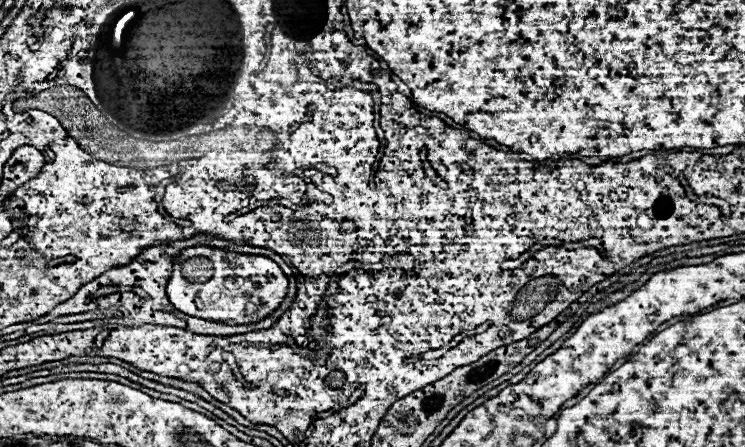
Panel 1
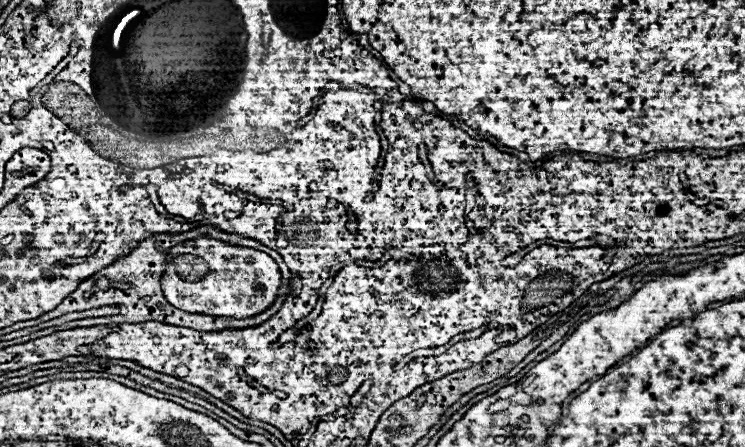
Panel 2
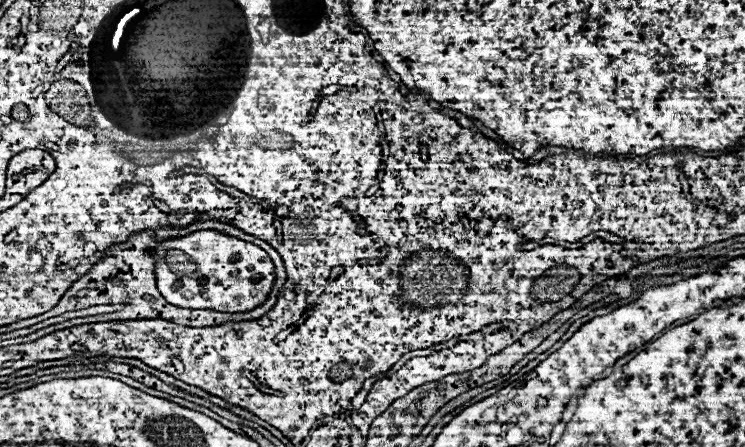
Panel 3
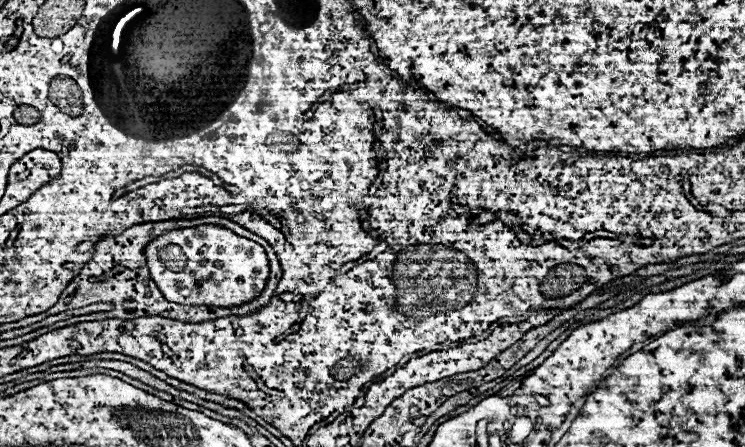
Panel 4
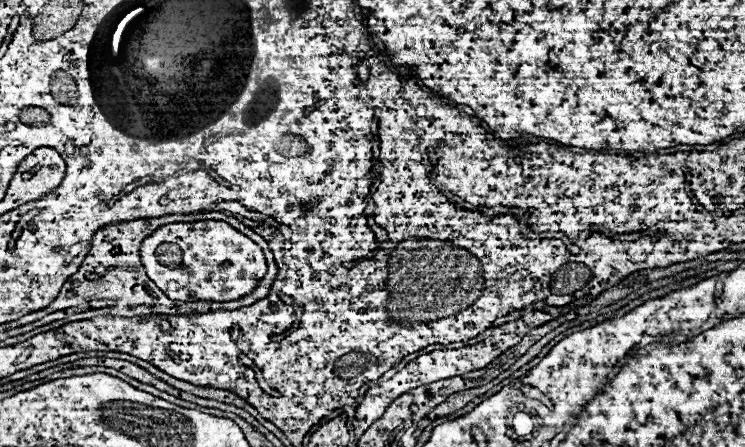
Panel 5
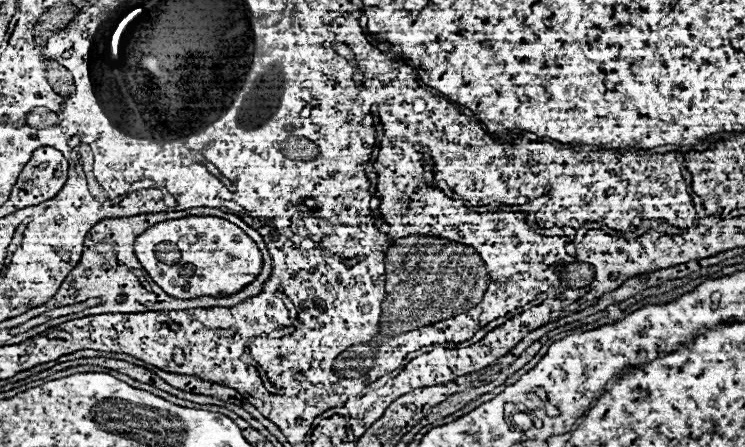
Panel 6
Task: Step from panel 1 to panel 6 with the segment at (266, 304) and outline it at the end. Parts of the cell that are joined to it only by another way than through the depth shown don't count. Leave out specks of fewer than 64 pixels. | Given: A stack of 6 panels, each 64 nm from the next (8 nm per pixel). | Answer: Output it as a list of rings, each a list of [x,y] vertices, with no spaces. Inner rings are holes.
[[[190,216],[156,224],[140,236],[134,244],[136,256],[148,276],[172,298],[198,298],[198,296],[232,296],[252,284],[262,270],[262,254],[254,240],[250,240],[238,226],[214,216]],[[160,242],[178,244],[182,258],[174,266],[156,260],[154,246]]]

